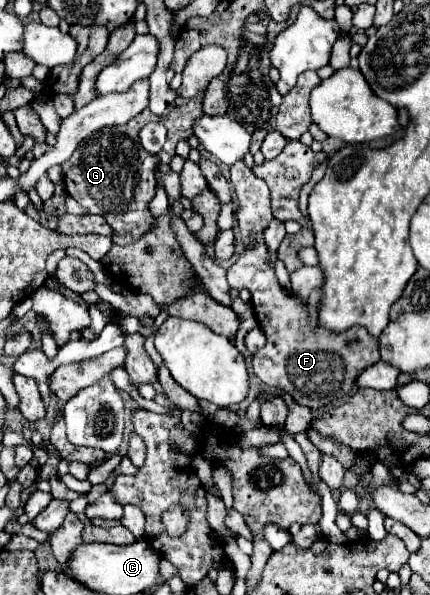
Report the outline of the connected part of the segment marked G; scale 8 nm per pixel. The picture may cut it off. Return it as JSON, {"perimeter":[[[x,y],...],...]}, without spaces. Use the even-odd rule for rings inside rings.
{"perimeter":[[[150,110],[146,114],[138,114],[132,122],[124,126],[110,126],[98,130],[90,138],[80,144],[80,150],[72,154],[68,162],[64,162],[64,186],[66,192],[92,214],[108,216],[108,224],[114,228],[116,244],[132,244],[142,234],[152,228],[154,216],[148,210],[148,202],[156,194],[156,168],[168,164],[174,154],[166,154],[166,160],[158,154],[148,154],[138,142],[138,130],[148,124],[164,120],[164,116],[156,116]]]}

